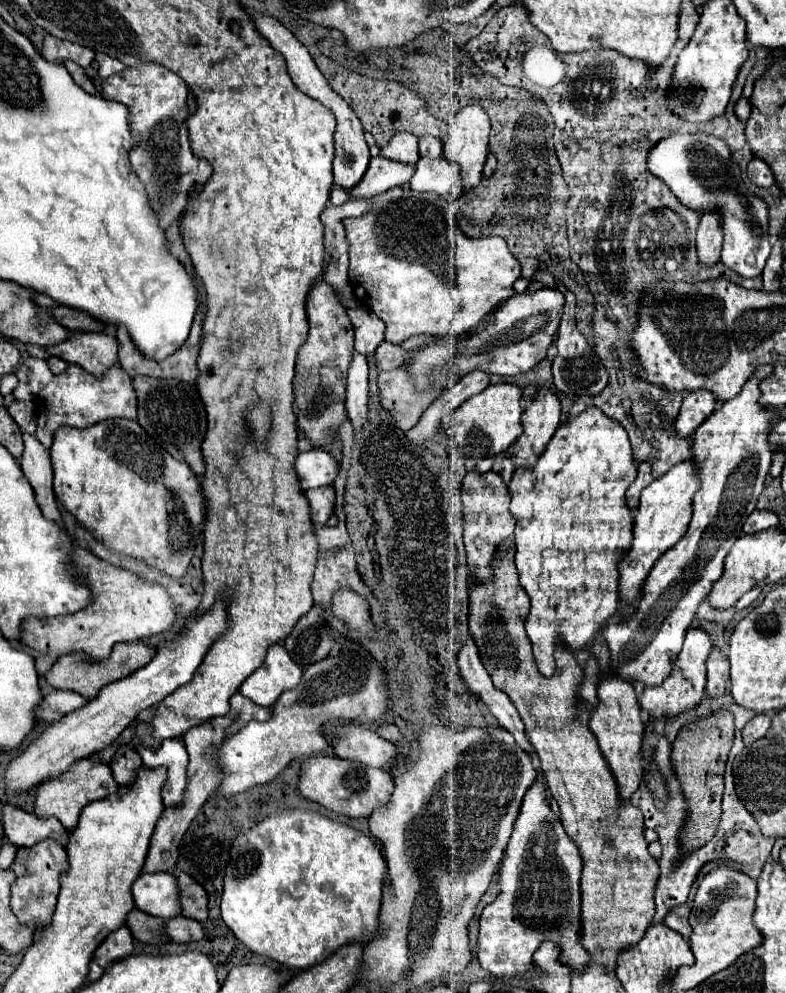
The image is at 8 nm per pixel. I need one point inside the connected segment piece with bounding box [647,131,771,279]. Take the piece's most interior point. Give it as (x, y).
(699, 169)

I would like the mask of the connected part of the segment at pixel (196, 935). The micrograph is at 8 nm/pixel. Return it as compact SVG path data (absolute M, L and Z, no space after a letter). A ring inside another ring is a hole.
M177 915L177 917L171 917L169 921L165 921L163 933L173 943L199 941L199 939L203 939L203 925L199 921L193 921L193 919Z

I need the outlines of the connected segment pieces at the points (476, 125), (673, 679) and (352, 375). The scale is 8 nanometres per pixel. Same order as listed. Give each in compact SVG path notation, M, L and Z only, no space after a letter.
M463 107L455 119L453 125L449 127L447 139L445 139L445 147L443 153L449 161L455 161L461 167L461 179L467 187L467 191L471 191L473 187L479 185L481 177L483 177L483 165L487 159L487 149L489 149L489 131L491 131L491 121L485 115L485 111L481 107Z
M691 627L685 633L683 649L673 659L673 669L671 669L669 677L661 685L645 687L643 695L639 697L639 705L645 711L645 715L649 715L653 719L671 717L671 715L679 715L685 709L693 709L701 701L701 697L705 695L705 677L707 677L705 659L707 659L709 649L711 649L711 641L709 641L709 635L705 633L705 629Z
M353 349L353 361L349 365L347 375L347 397L345 407L347 415L355 429L359 429L367 421L367 359L357 349Z

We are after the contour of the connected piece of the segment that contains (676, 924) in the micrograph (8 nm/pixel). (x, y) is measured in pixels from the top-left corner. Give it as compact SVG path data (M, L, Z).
M683 903L683 905L675 905L675 907L667 913L665 923L667 923L671 929L681 931L681 935L689 939L691 929L689 929L689 921L687 921L687 917L689 917L689 905L687 905L687 903Z

